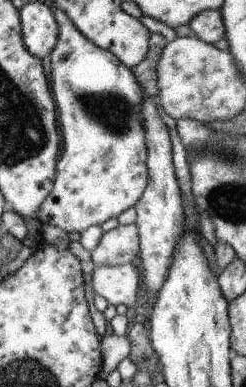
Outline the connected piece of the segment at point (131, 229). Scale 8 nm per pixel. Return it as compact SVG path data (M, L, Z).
M137 224L119 225L104 232L97 247L92 250L95 266L117 266L133 262L139 254Z

